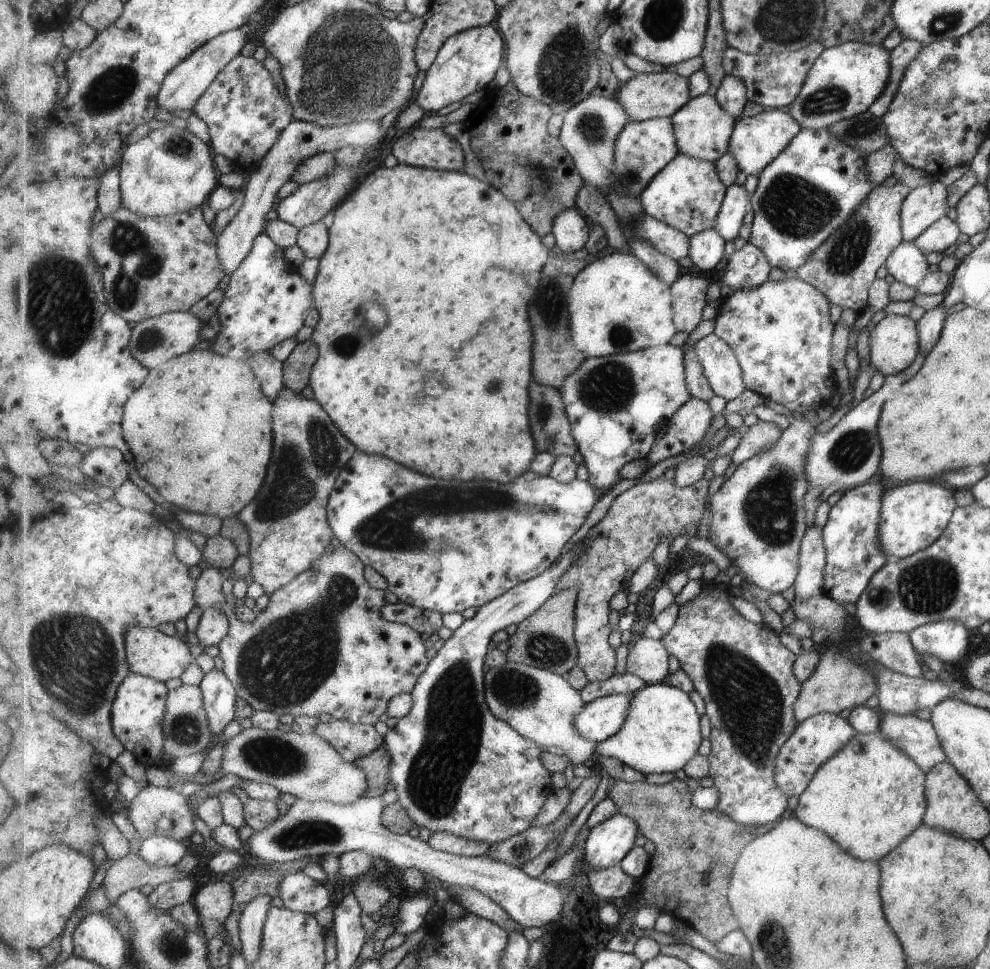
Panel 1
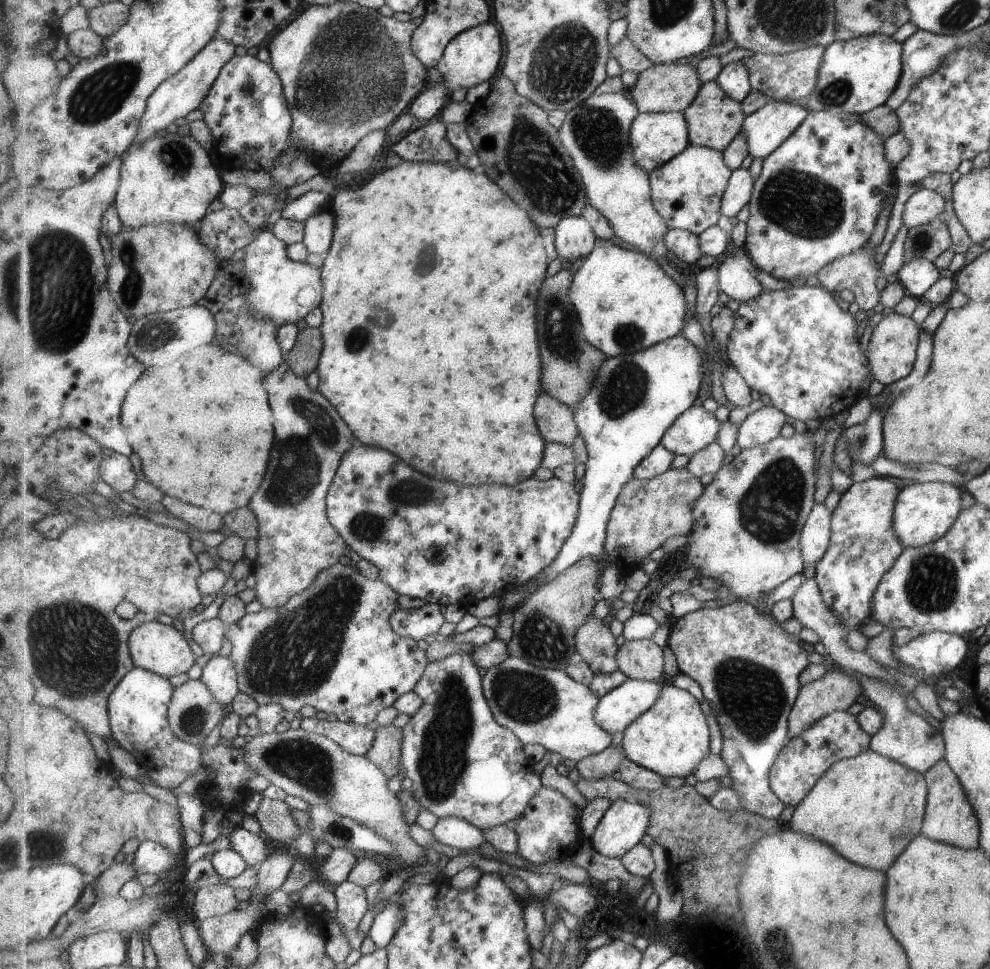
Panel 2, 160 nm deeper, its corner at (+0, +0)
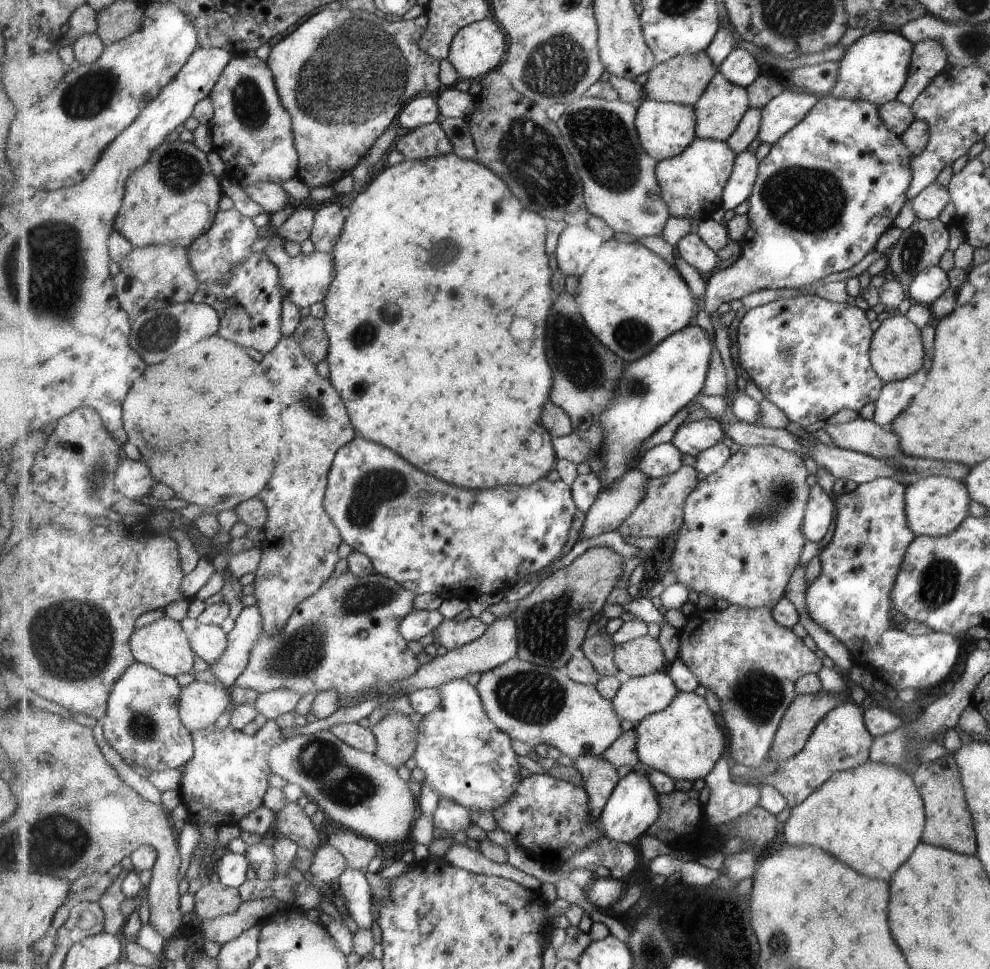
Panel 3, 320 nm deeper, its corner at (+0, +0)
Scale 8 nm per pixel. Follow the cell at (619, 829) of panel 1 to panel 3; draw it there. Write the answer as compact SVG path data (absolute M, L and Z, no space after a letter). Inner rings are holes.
M633 768L621 780L619 780L611 798L603 809L602 829L603 837L614 840L615 843L636 844L645 834L648 834L651 826L657 822L662 808L658 799L658 792L649 780L649 777Z

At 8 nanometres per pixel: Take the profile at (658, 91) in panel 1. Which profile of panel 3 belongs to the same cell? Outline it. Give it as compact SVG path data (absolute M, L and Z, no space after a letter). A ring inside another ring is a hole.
M707 51L694 55L677 55L665 63L657 63L649 72L649 79L644 85L646 98L695 106L719 71L720 67L714 63Z

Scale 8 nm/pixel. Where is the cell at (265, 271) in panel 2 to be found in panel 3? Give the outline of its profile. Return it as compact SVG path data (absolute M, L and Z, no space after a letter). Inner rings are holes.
M276 235L270 239L272 242L266 246L264 251L269 255L273 264L279 268L284 298L291 299L292 303L301 308L307 308L316 302L324 301L336 277L336 262L333 252L328 253L315 249L312 253L299 253L297 256L291 256L286 251L281 236Z

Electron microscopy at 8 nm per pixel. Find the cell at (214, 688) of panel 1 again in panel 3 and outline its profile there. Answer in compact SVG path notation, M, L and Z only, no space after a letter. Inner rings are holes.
M254 604L245 607L236 620L236 625L228 633L229 644L223 656L209 666L214 672L217 684L231 690L234 682L248 667L251 651L256 640L264 634L264 620L261 609Z

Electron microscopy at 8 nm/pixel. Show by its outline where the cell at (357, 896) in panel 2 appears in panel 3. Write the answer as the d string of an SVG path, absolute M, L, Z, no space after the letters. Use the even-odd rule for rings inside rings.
M349 866L336 884L346 898L352 918L358 922L368 922L374 916L372 888L364 873L361 869Z

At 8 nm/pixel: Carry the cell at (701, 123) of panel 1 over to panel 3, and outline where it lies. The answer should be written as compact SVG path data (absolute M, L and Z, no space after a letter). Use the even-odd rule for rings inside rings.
M719 71L694 107L698 116L697 136L704 139L727 141L739 128L746 112L750 110L750 93L747 88L733 84Z

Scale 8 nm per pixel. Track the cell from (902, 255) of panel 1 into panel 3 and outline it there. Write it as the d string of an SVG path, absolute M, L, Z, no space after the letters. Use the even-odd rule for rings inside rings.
M933 265L916 272L905 289L911 302L929 306L947 290L947 287L949 287L947 275L942 268Z

